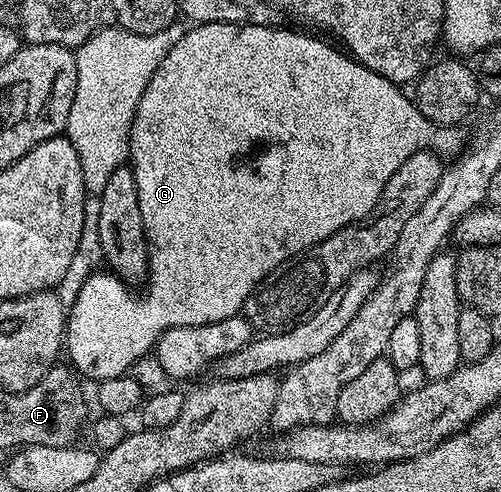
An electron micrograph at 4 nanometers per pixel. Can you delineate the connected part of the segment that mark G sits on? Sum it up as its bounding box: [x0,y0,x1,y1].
[66,23,466,383]

